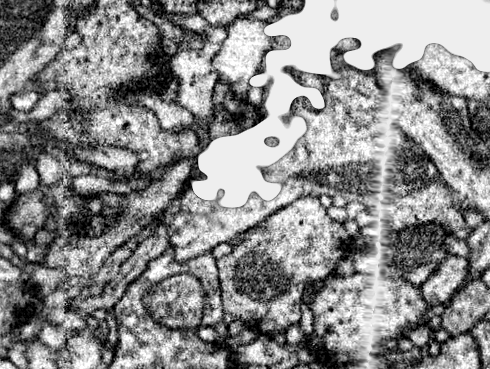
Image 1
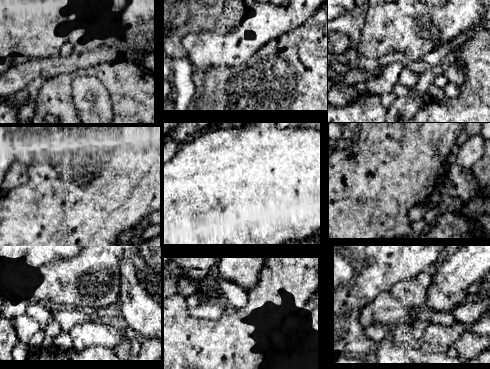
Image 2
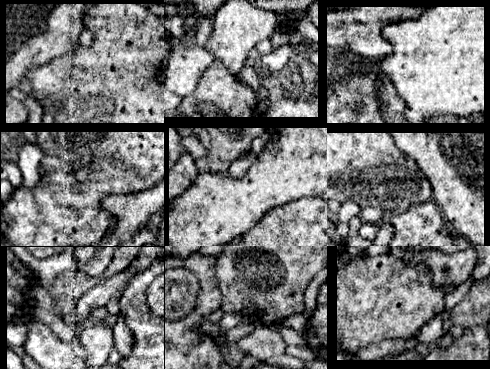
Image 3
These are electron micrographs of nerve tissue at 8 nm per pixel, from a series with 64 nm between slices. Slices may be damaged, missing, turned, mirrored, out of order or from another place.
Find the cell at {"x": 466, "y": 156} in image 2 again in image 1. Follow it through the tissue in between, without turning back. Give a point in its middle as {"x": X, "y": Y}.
{"x": 485, "y": 242}

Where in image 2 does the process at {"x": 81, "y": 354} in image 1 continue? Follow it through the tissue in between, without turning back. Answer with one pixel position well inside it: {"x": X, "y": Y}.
{"x": 470, "y": 346}

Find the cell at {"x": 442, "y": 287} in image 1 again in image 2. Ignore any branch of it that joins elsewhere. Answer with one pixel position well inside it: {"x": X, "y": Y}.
{"x": 150, "y": 351}

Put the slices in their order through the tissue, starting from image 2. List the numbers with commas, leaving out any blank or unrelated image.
2, 3, 1

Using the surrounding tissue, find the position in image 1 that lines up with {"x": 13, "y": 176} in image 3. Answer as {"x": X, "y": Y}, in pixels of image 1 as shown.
{"x": 12, "y": 174}

